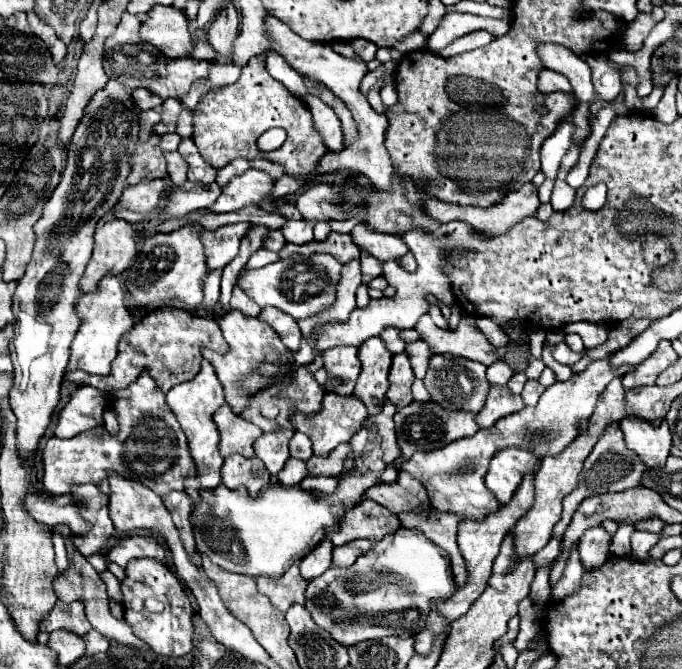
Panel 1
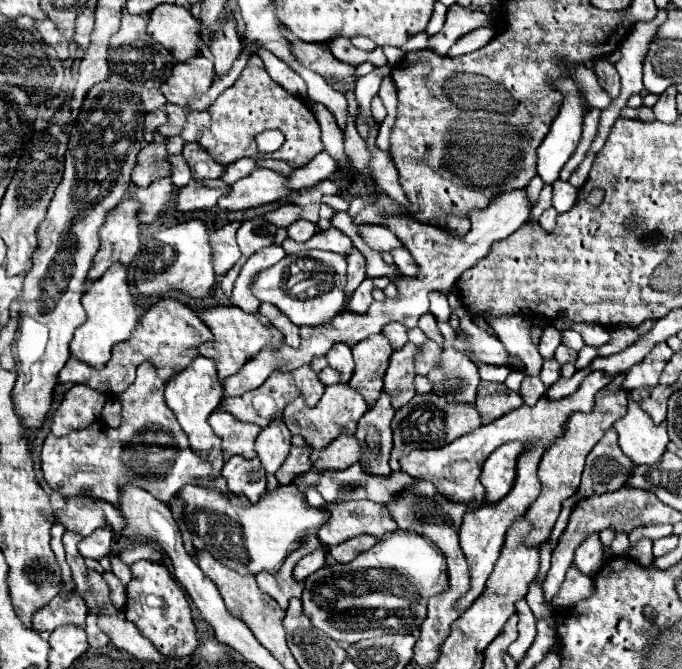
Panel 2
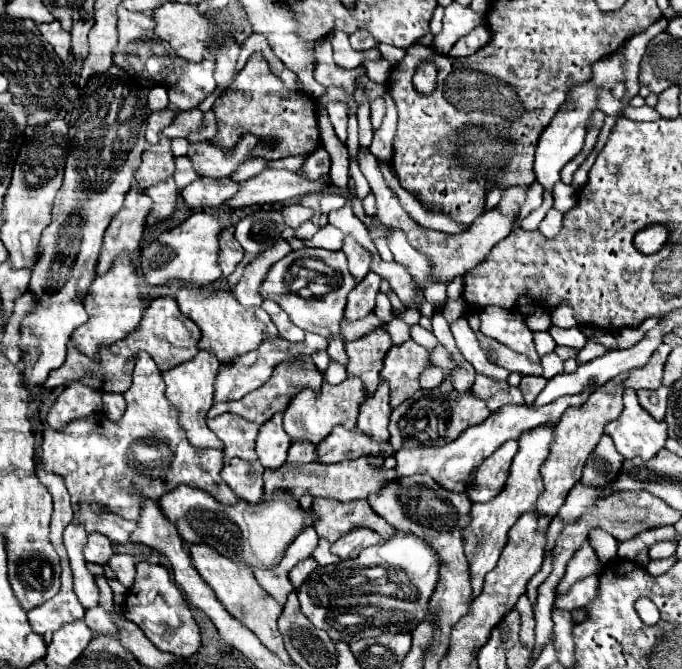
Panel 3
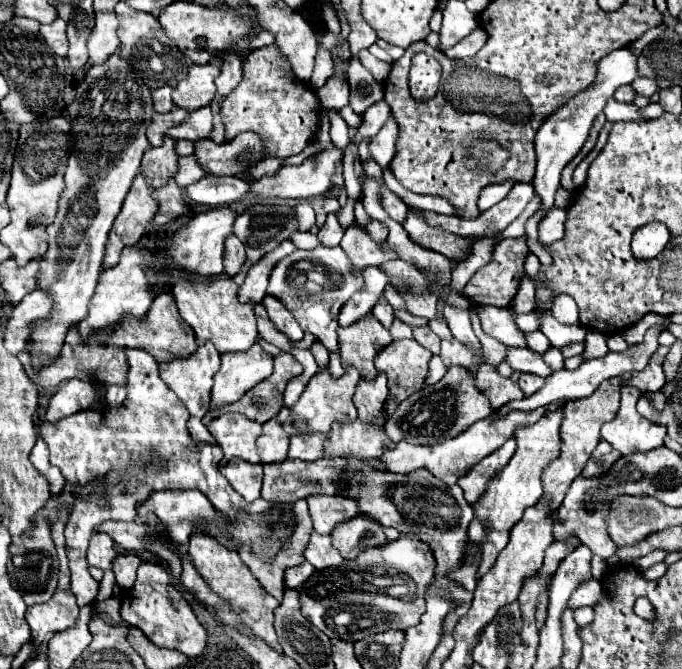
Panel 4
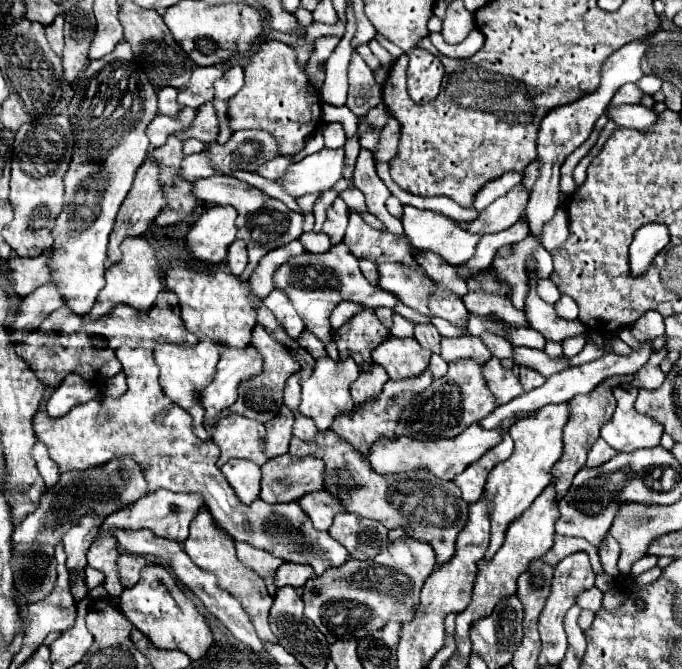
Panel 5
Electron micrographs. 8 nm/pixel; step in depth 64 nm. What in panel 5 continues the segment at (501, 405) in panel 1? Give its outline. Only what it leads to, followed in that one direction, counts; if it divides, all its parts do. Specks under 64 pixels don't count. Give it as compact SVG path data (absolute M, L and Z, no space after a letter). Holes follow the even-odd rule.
M490 358L484 364L482 376L484 376L490 392L494 394L496 404L506 404L512 398L520 396L520 392L524 392L518 376L514 372L510 372L510 370L504 370L500 366L500 360L496 360L496 358Z

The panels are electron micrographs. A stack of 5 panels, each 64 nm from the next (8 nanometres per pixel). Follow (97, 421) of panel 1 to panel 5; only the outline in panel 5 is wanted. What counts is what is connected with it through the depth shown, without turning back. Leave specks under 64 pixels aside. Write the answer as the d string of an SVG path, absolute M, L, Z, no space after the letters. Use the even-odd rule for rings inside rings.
M68 376L64 384L60 384L60 388L56 388L54 394L50 396L46 404L46 412L50 418L60 418L68 414L74 406L90 402L96 396L98 396L98 390L90 380L82 376Z

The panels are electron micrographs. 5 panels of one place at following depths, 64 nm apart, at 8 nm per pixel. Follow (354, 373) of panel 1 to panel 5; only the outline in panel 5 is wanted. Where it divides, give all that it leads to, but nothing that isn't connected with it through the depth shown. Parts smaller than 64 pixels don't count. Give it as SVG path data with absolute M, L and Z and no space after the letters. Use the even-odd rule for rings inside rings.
M336 244L328 252L312 254L304 252L300 256L292 256L286 260L276 272L274 272L274 288L286 292L288 300L304 320L304 326L308 332L312 332L316 338L320 338L324 344L332 342L332 326L330 326L330 314L332 310L344 302L352 300L366 308L394 308L398 298L394 298L390 292L384 292L382 288L374 288L360 272L358 260L348 252L346 244Z

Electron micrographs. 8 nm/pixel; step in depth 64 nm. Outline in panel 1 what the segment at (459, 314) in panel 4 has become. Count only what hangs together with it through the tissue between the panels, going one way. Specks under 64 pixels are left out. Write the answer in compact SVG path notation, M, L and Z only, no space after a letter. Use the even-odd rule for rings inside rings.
M498 360L498 370L488 370L488 380L492 380L492 384L508 384L508 380L512 378L512 368L508 366L508 362Z

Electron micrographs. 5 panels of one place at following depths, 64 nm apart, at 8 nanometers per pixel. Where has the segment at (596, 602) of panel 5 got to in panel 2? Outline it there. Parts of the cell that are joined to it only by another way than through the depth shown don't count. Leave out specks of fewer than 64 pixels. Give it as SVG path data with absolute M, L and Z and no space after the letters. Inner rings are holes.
M572 564L566 572L566 578L564 578L558 594L552 598L552 606L558 610L568 608L568 606L576 604L576 600L582 600L582 596L588 596L590 590L592 590L592 580Z

